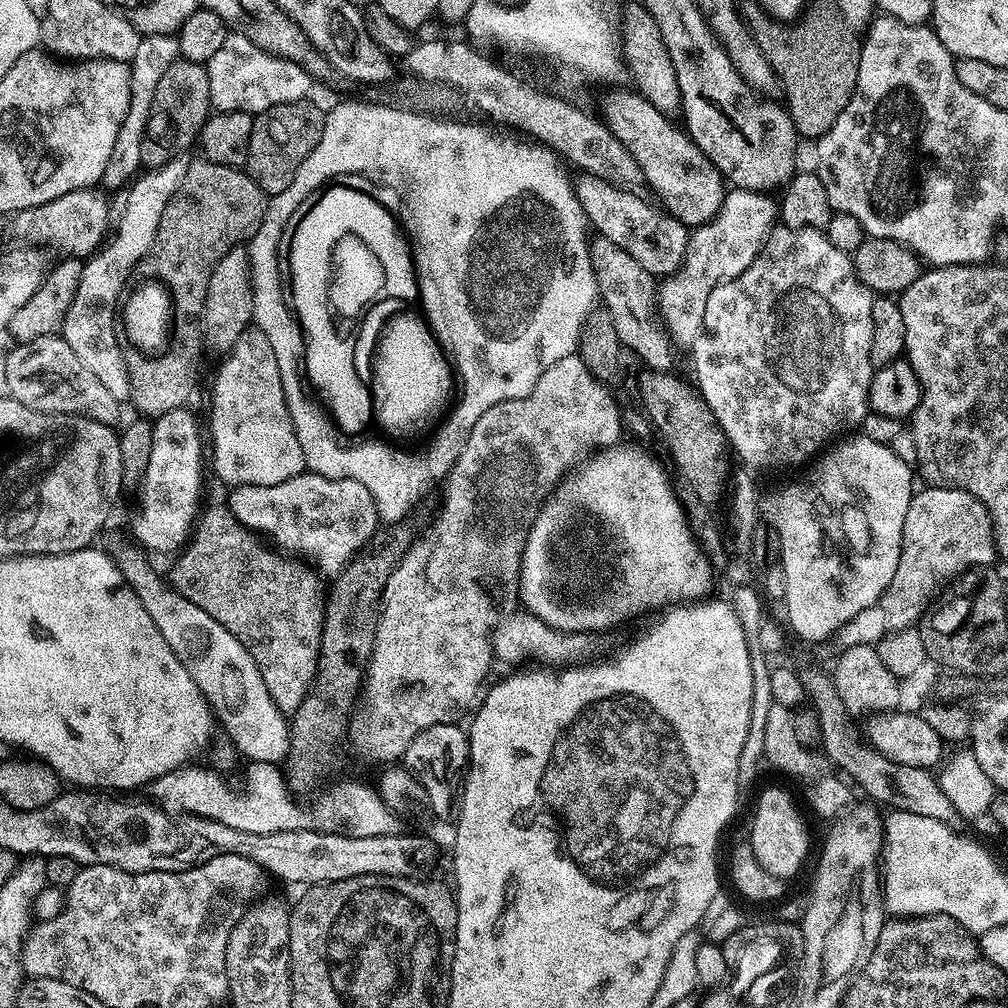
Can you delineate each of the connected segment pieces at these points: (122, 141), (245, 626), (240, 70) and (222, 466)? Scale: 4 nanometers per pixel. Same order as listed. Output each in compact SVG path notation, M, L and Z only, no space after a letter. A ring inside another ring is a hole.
M141 35L138 50L134 50L130 67L132 78L130 80L130 106L122 126L118 126L118 139L114 142L114 150L110 150L110 159L106 162L106 170L102 181L103 187L120 190L129 182L136 179L142 165L142 142L149 135L148 112L156 107L156 91L158 82L162 82L162 74L170 70L170 66L180 55L179 42L175 35L170 36L145 36Z
M220 502L208 509L205 507L191 533L190 543L175 557L177 560L172 568L170 584L194 602L194 606L202 606L214 622L222 622L222 626L226 626L226 630L230 630L230 634L234 634L234 638L250 650L258 670L262 670L262 682L266 682L266 690L270 690L278 710L293 714L307 699L320 669L326 588L320 585L319 578L306 565L271 552L259 538L253 529L242 523L227 503Z
M229 34L207 65L211 107L217 112L265 112L270 106L305 99L314 81L300 64L266 54L250 38Z
M252 326L247 332L241 334L238 342L234 342L232 351L223 357L224 365L216 374L216 382L212 386L212 444L210 440L210 456L216 462L216 476L222 483L227 486L235 486L241 484L242 486L274 486L278 482L286 482L290 478L299 476L301 472L305 471L304 455L302 454L302 446L298 446L298 434L292 425L290 418L290 410L286 406L286 394L282 390L282 378L278 370L278 358L274 358L274 350L270 346L266 334L262 334L260 329Z

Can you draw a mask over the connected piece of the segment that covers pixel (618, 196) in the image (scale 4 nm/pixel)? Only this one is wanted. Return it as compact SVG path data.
M589 174L578 176L580 177L575 177L574 180L576 197L584 211L585 221L599 235L610 238L610 242L614 242L616 246L622 246L622 250L626 250L626 254L630 254L630 258L634 258L634 262L638 262L638 266L642 266L642 270L646 270L654 277L670 276L680 269L680 263L684 261L690 235L689 229L681 220L676 220L673 216L668 215L663 207L657 206L655 208L650 201L643 200L638 193L627 192L629 189L619 183Z

